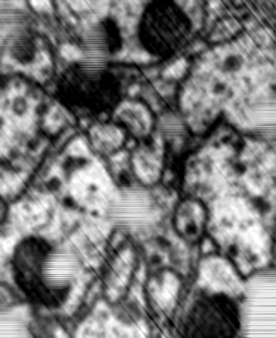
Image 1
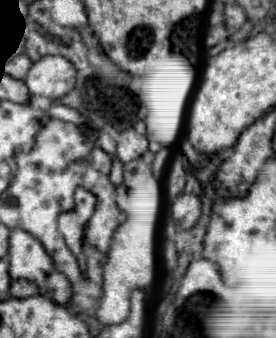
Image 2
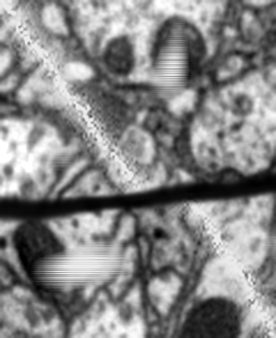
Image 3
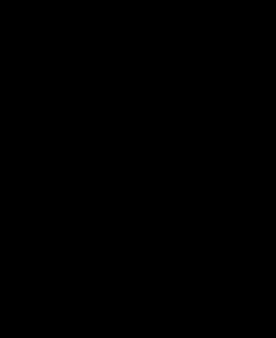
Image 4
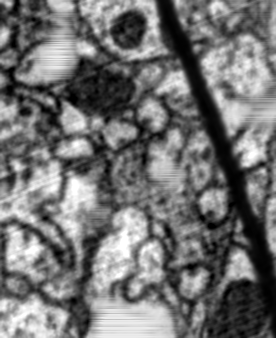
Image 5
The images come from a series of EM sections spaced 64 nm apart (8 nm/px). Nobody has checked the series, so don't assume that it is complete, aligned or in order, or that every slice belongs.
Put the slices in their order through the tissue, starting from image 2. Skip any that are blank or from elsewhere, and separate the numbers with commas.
2, 5, 3, 1

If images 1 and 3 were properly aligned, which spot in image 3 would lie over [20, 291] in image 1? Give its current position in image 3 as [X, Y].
[19, 273]

